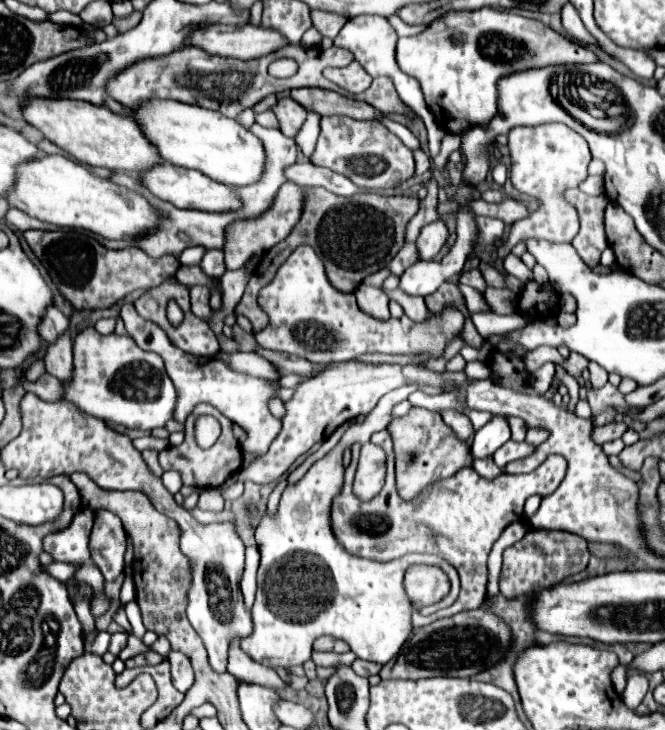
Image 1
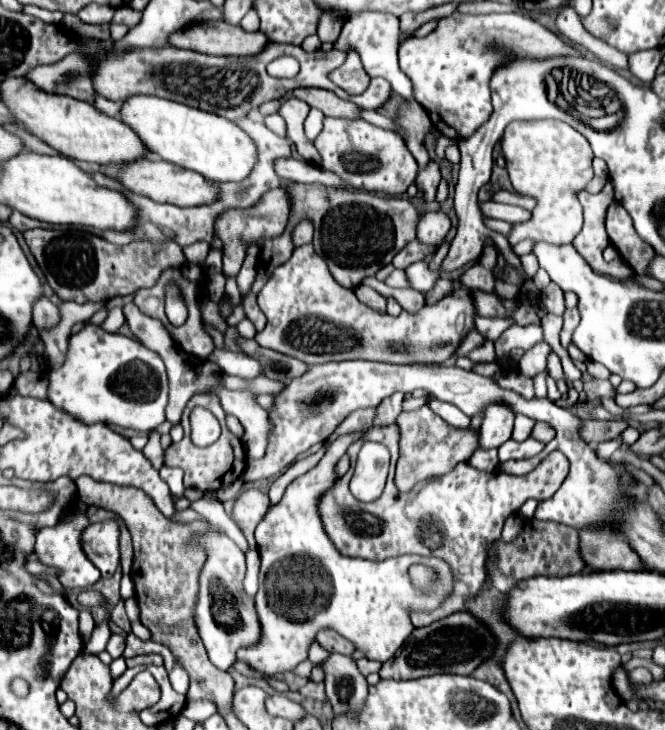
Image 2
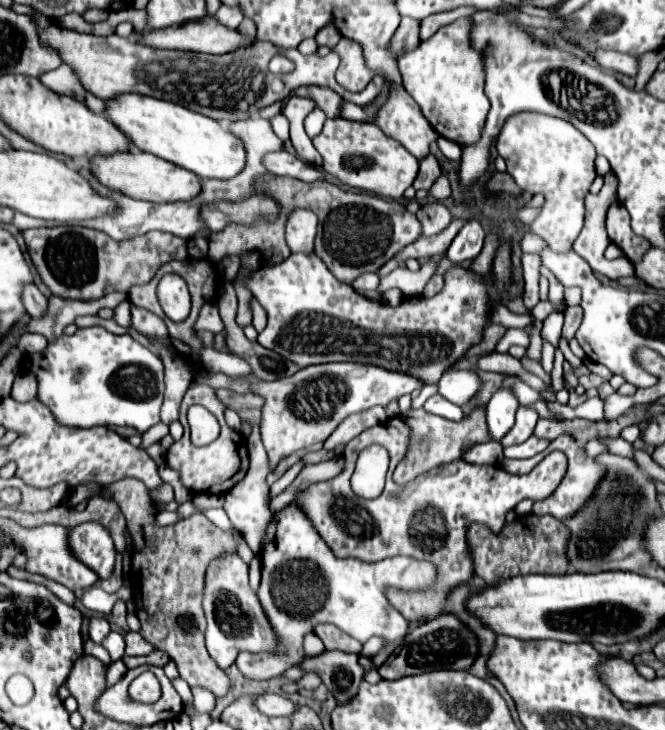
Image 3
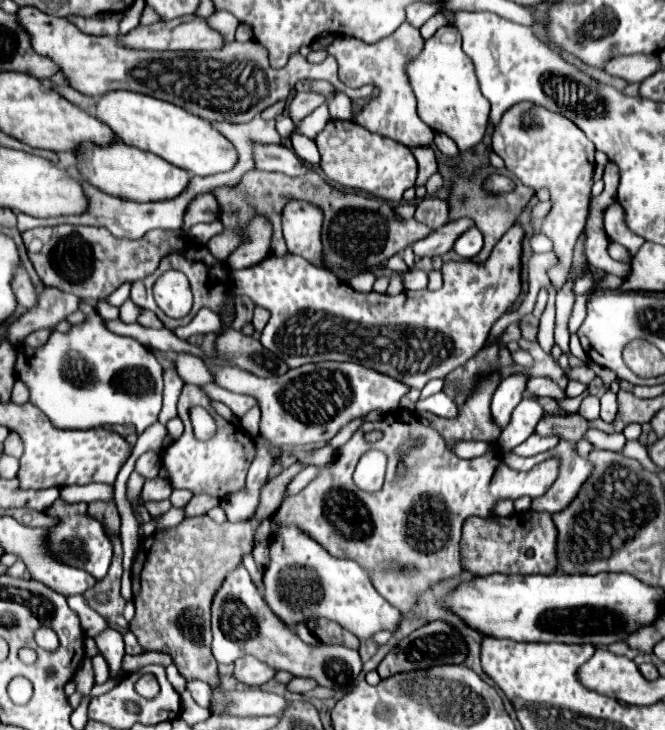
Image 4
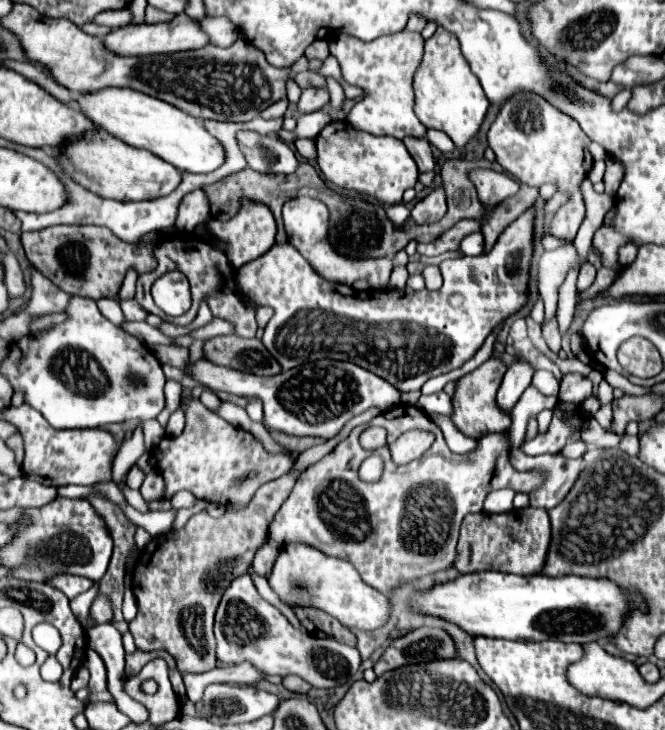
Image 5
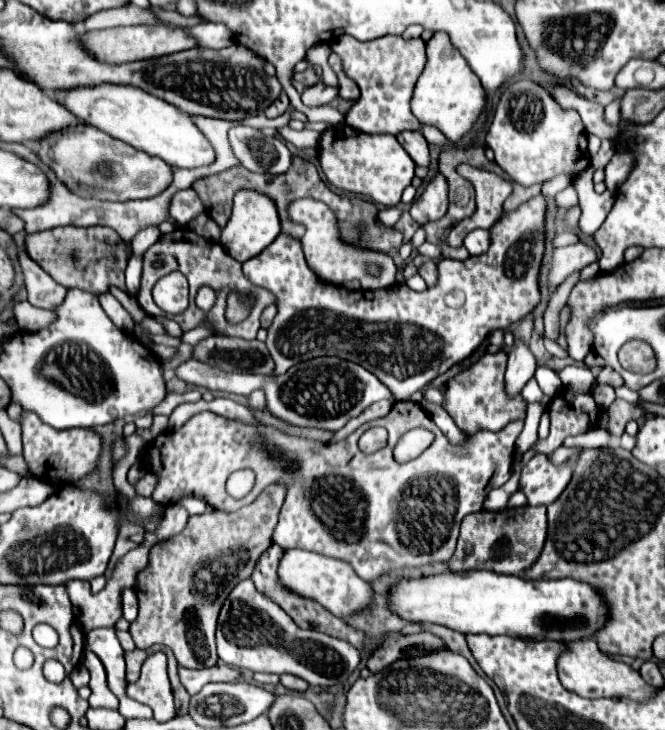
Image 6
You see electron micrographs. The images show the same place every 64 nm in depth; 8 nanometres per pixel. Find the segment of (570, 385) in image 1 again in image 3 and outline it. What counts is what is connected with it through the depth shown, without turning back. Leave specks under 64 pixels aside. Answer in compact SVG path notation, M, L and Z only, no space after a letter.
M542 340L542 366L546 372L552 370L552 362L554 362L554 346L548 340Z

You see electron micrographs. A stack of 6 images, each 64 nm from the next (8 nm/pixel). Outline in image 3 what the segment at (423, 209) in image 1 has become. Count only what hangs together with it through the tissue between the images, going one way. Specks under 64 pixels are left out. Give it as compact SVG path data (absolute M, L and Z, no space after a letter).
M428 154L420 160L420 172L414 180L414 188L424 188L424 190L430 190L430 186L434 184L434 180L440 176L440 166L438 166L438 160Z

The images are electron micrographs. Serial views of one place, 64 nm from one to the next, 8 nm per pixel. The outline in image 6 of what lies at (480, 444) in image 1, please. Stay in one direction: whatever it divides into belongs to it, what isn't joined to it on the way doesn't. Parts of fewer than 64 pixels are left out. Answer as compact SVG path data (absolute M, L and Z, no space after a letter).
M514 340L514 346L508 352L508 370L506 370L506 392L510 396L520 394L524 384L534 376L538 364L530 346L522 340Z

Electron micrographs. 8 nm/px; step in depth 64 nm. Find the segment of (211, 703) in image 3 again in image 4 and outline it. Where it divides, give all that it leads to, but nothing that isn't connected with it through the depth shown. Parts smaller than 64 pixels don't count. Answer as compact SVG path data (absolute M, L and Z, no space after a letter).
M192 680L186 683L192 698L201 707L208 707L210 703L211 693L210 686L201 680Z

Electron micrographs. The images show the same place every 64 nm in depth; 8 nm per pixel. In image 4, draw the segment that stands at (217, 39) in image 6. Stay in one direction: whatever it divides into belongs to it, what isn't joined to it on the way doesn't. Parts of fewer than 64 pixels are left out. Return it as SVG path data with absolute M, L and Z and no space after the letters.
M216 12L216 14L208 16L206 20L208 20L210 28L214 28L216 32L220 32L224 44L234 42L234 32L238 28L238 20L232 14L228 14L228 12Z

